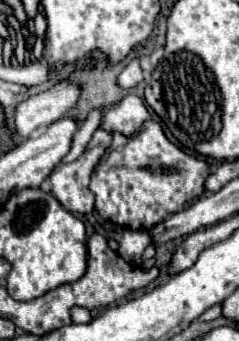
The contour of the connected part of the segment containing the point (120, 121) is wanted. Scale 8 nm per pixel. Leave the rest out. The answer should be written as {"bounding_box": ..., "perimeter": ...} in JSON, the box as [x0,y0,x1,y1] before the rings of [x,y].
{"bounding_box":[101,94,149,136],"perimeter":[[[129,94],[119,102],[119,106],[115,106],[113,110],[109,110],[105,114],[101,128],[119,130],[125,136],[129,136],[129,134],[137,132],[147,118],[149,118],[149,110],[147,110],[145,102],[139,96]]]}

